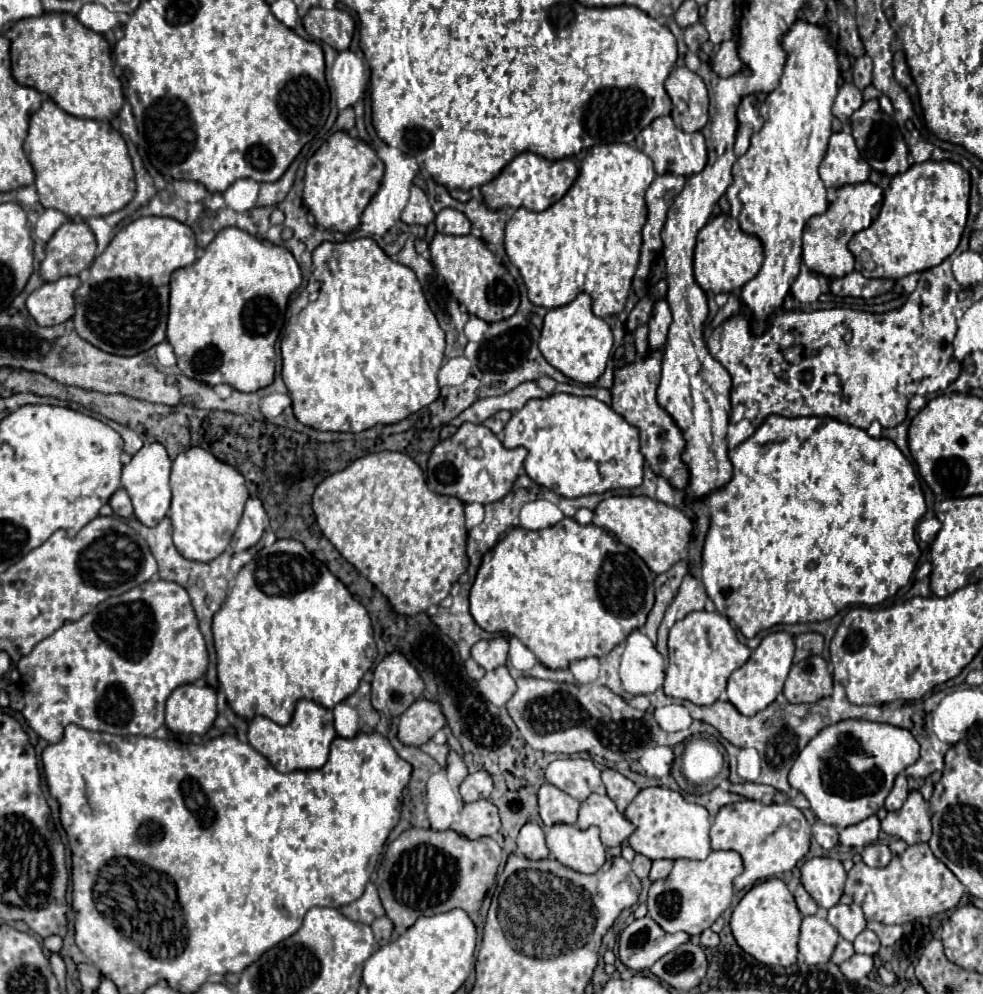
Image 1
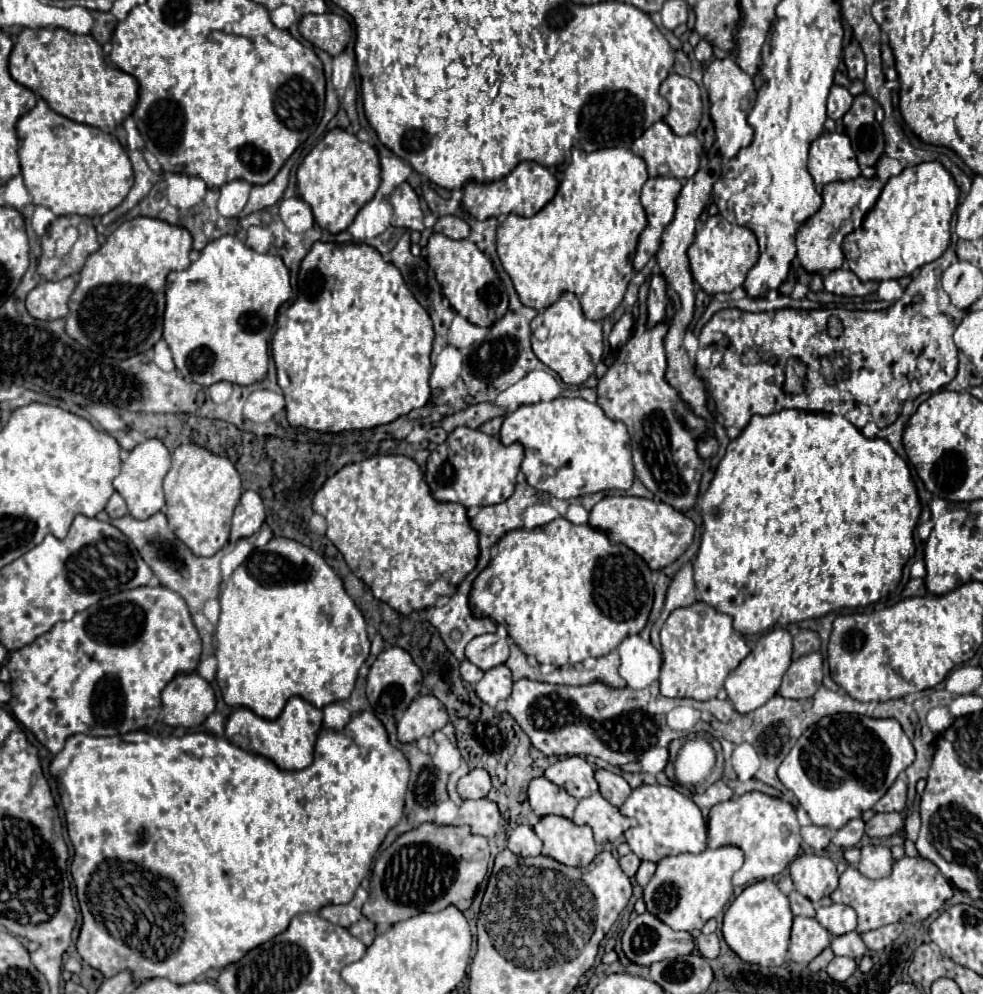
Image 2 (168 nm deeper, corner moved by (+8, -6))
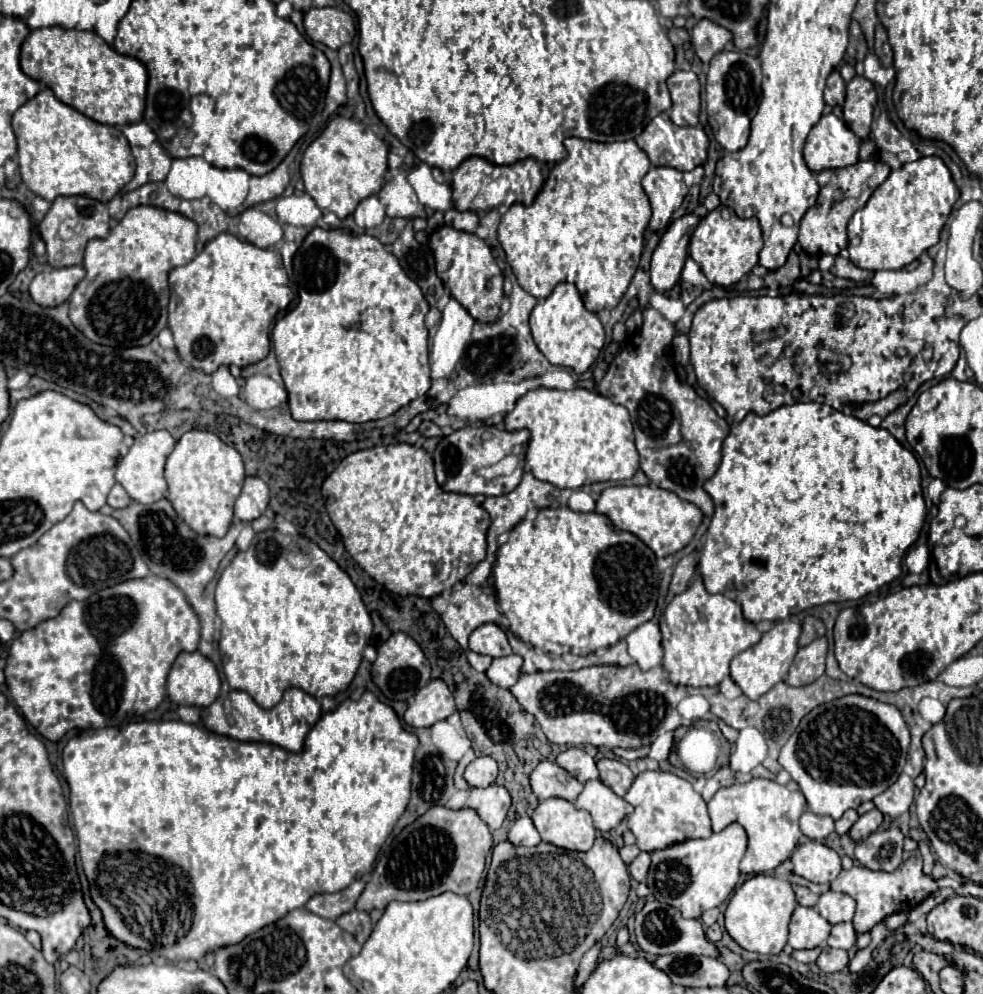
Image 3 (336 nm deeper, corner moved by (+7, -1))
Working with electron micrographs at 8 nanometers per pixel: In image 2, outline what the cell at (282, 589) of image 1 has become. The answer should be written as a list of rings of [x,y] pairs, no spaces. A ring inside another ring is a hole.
[[[274,537],[262,549],[252,551],[252,555],[228,577],[228,581],[226,581],[222,593],[220,593],[220,609],[222,609],[220,611],[220,621],[216,625],[216,635],[214,635],[216,637],[216,659],[218,659],[216,681],[218,681],[218,687],[222,691],[222,697],[224,697],[226,705],[246,707],[246,709],[254,711],[258,717],[274,721],[282,713],[286,701],[294,695],[302,697],[304,701],[312,703],[318,709],[324,709],[326,705],[330,705],[334,701],[344,701],[344,699],[350,697],[350,693],[354,689],[354,683],[356,683],[356,677],[358,677],[358,669],[362,667],[362,663],[366,661],[366,657],[370,653],[370,641],[368,641],[368,635],[366,635],[366,621],[364,621],[364,615],[360,613],[360,609],[350,599],[350,595],[344,591],[342,581],[332,571],[332,567],[328,567],[328,563],[318,553],[314,553],[310,547],[304,547],[302,543],[292,541],[292,539]]]

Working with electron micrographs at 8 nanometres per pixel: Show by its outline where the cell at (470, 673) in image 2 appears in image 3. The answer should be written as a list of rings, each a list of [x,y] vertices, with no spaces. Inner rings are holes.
[[[467,650],[467,658],[469,658],[469,662],[471,662],[471,666],[475,668],[475,670],[479,670],[479,672],[485,672],[489,666],[491,666],[491,656],[487,656],[487,654],[477,654],[477,652],[473,652],[473,650]]]

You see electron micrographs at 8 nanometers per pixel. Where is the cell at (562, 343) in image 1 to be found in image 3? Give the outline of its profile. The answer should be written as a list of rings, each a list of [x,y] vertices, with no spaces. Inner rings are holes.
[[[561,282],[555,286],[555,290],[539,302],[531,312],[531,332],[537,348],[545,354],[545,358],[555,366],[565,366],[575,370],[577,374],[585,372],[599,356],[603,342],[605,342],[605,330],[599,322],[595,312],[589,312],[583,306],[581,294],[575,288],[575,284]]]

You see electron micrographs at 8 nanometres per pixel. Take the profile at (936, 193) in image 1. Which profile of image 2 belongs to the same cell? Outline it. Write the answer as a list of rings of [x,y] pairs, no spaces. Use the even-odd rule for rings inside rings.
[[[938,161],[920,163],[890,177],[862,227],[844,239],[849,269],[860,281],[886,281],[908,277],[922,265],[936,261],[950,245],[950,221],[958,203],[960,189]]]

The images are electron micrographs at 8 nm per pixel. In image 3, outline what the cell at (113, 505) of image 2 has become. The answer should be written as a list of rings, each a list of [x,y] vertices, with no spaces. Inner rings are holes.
[[[115,484],[115,486],[111,488],[111,492],[109,492],[107,504],[109,504],[111,508],[125,508],[125,506],[131,504],[131,498],[129,498],[129,494],[125,492],[125,488],[123,488],[121,484]]]

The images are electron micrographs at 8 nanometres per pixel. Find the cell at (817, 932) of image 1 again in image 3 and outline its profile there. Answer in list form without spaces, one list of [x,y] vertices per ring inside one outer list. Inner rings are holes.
[[[797,906],[789,924],[789,946],[795,950],[825,946],[831,924],[809,906]]]

